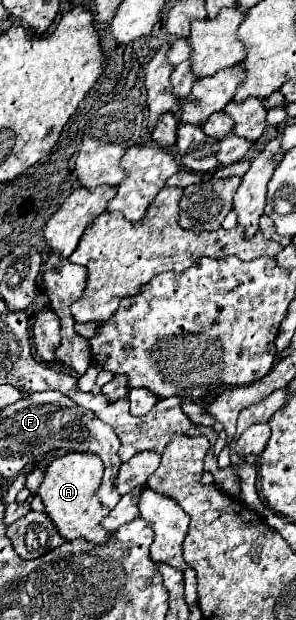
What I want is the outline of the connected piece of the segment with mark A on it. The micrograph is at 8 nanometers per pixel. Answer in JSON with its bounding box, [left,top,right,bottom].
[38,453,112,543]

